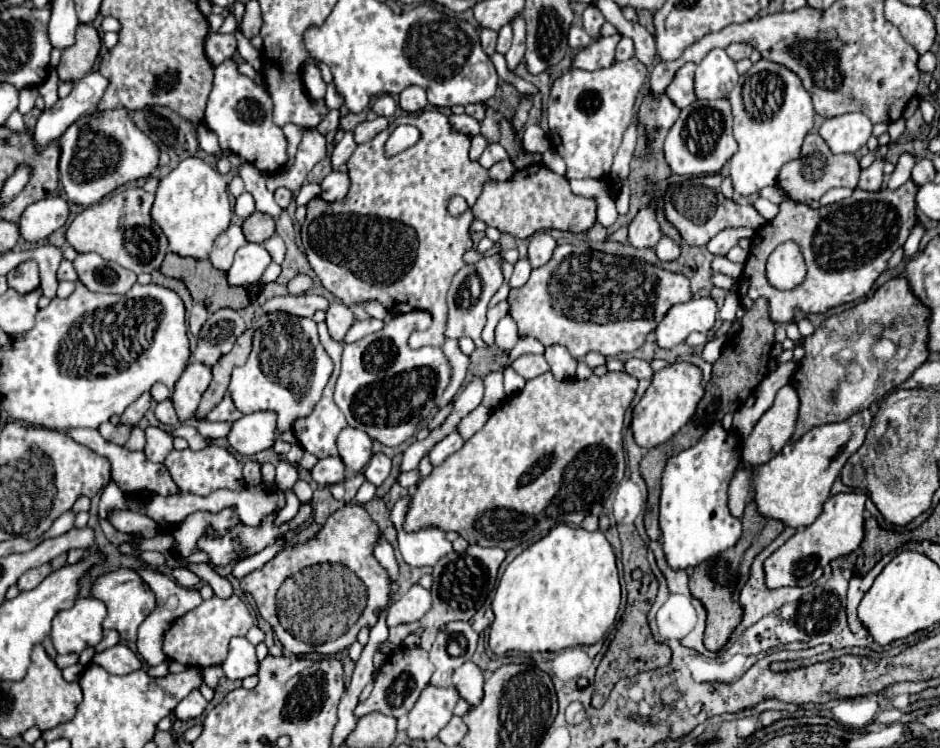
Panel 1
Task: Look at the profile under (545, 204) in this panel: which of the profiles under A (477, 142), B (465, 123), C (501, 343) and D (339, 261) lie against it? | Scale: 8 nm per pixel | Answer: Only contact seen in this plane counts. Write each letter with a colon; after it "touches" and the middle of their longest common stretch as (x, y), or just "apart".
A: apart
B: apart
C: apart
D: touches (483, 187)

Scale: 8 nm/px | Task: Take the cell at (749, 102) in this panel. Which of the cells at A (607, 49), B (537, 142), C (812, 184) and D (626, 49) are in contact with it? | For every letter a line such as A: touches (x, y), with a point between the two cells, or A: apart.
A: apart
B: apart
C: touches (802, 143)
D: apart

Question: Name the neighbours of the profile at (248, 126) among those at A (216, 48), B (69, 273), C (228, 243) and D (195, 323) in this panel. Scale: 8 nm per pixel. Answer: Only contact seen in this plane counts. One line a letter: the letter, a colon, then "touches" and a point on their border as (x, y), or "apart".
A: touches (224, 60)
B: apart
C: apart
D: apart

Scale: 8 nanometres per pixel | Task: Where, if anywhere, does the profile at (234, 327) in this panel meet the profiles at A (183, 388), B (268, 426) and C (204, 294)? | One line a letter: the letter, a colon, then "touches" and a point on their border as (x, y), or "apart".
A: touches (202, 363)
B: apart
C: touches (222, 308)

